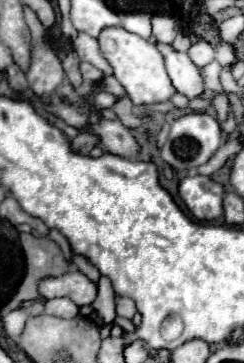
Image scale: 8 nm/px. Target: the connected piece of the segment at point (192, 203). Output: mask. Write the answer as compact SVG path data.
M189 175L179 181L179 197L199 221L215 221L223 215L223 187L205 175Z

